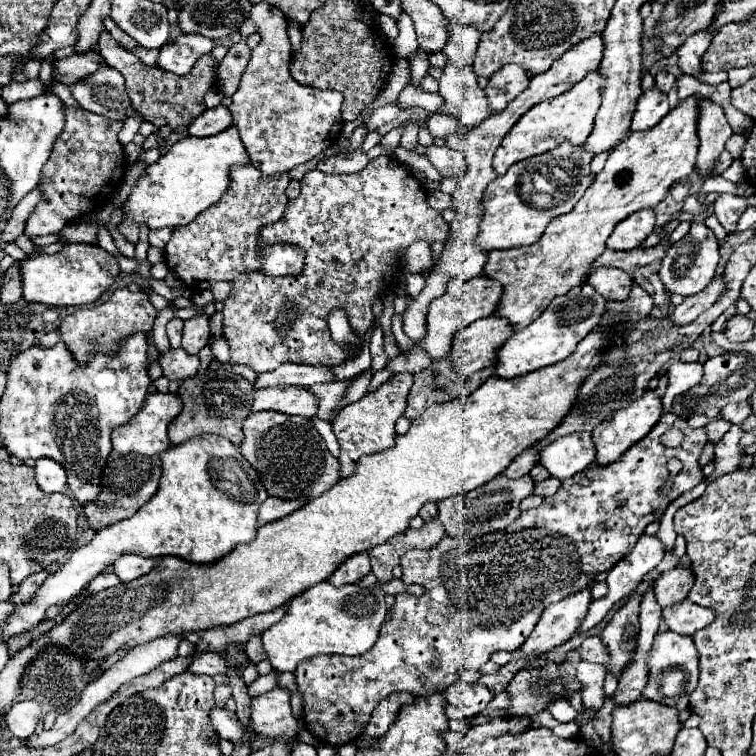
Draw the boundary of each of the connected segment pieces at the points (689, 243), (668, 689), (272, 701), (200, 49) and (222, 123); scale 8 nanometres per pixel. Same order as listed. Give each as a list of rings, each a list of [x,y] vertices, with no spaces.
[[[691,223],[691,231],[687,233],[687,237],[683,237],[677,245],[673,245],[673,249],[667,251],[665,261],[661,263],[659,269],[659,279],[669,293],[689,297],[705,289],[705,285],[709,285],[709,281],[715,277],[717,263],[719,263],[719,245],[715,241],[713,231],[703,223]]]
[[[673,631],[657,633],[653,641],[653,649],[649,653],[649,683],[643,689],[643,699],[651,699],[661,705],[675,707],[677,711],[687,709],[689,695],[697,687],[697,677],[699,677],[697,665],[699,665],[699,653],[691,637],[677,635]]]
[[[275,687],[251,701],[251,725],[257,735],[277,739],[297,735],[297,719],[291,713],[289,691]]]
[[[179,35],[175,41],[167,41],[159,49],[157,65],[175,75],[187,75],[195,65],[197,57],[209,53],[215,47],[213,39],[199,35]]]
[[[223,105],[215,107],[215,109],[207,109],[205,113],[201,113],[191,125],[189,125],[189,135],[197,135],[197,137],[211,137],[217,135],[225,129],[229,129],[233,125],[233,117],[231,111]]]

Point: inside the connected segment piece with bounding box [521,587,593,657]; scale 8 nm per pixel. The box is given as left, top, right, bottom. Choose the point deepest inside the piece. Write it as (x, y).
(560, 620)

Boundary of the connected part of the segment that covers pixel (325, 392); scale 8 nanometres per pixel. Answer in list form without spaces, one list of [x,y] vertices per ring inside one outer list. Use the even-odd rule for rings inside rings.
[[[339,381],[339,383],[325,383],[325,385],[311,385],[307,387],[321,403],[321,419],[329,419],[333,407],[337,405],[337,401],[341,399],[341,395],[345,393],[345,387],[349,385],[349,381]]]

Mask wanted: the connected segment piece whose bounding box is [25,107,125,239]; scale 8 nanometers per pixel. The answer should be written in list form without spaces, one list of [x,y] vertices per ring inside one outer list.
[[[65,107],[65,119],[65,129],[41,171],[41,205],[35,205],[25,223],[25,235],[29,239],[57,233],[69,221],[80,220],[99,208],[101,193],[113,191],[117,179],[125,175],[125,153],[117,139],[123,121],[111,121],[81,107]]]

